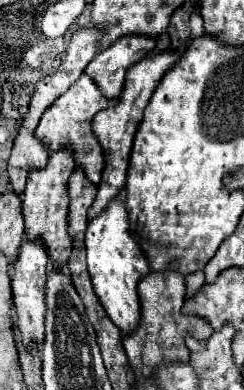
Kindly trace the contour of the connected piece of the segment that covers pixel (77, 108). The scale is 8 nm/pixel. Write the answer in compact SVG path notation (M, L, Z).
M83 74L63 96L59 96L51 108L47 108L47 112L43 114L39 126L37 126L37 136L41 138L41 142L51 150L63 150L67 148L67 144L71 144L73 156L75 156L75 164L85 172L87 180L91 184L99 184L101 182L101 168L103 168L103 150L97 142L97 138L91 132L91 120L99 110L109 108L113 102L107 100L99 88L95 86L95 82Z

